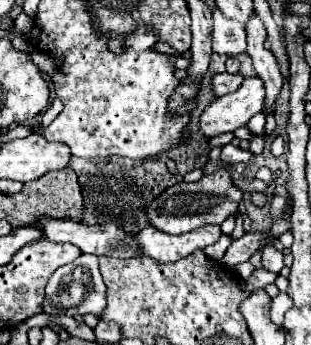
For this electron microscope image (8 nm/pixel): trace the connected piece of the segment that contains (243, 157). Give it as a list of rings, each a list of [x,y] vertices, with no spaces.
[[[224,145],[222,147],[222,153],[220,153],[220,159],[224,163],[252,163],[254,161],[254,153],[252,151],[244,151],[244,149],[238,149],[234,145]]]

